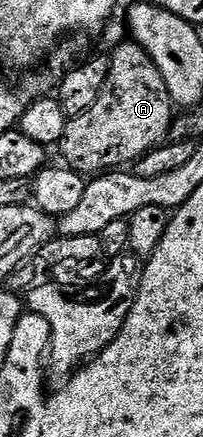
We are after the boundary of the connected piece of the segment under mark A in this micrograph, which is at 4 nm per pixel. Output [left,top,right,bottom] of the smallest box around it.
[57,42,173,177]

